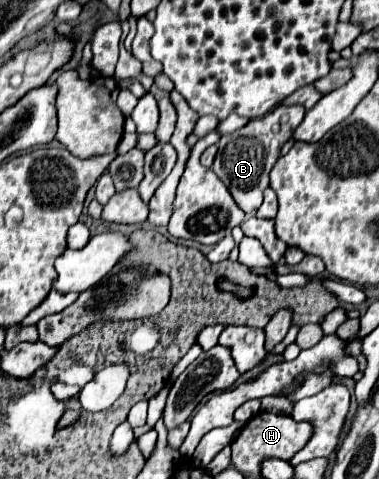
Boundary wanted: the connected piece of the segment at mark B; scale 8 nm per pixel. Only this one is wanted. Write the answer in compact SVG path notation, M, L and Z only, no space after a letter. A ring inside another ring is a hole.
M278 105L268 115L252 119L246 127L238 129L230 135L222 135L212 169L222 179L222 183L228 187L234 201L238 203L238 207L242 207L242 211L246 215L252 215L260 207L262 193L268 187L270 169L278 161L280 149L290 139L294 127L298 127L298 123L304 119L304 111L306 109L298 107L298 105L294 105L294 107Z

